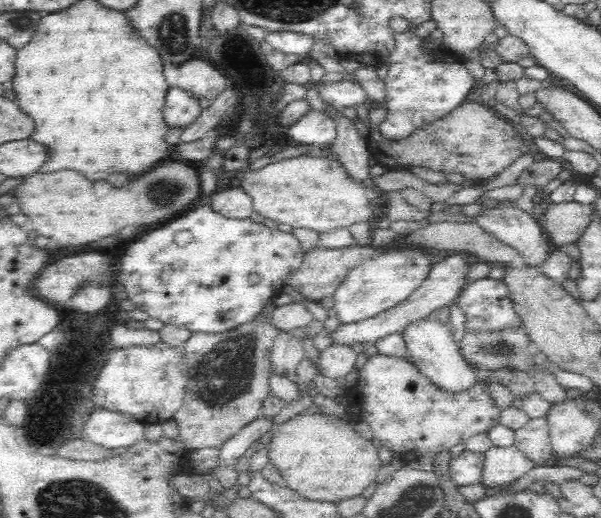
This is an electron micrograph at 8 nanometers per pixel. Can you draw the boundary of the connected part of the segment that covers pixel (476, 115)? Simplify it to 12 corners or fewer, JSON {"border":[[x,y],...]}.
{"border":[[487,105],[385,138],[369,115],[371,158],[493,179],[532,149]]}

